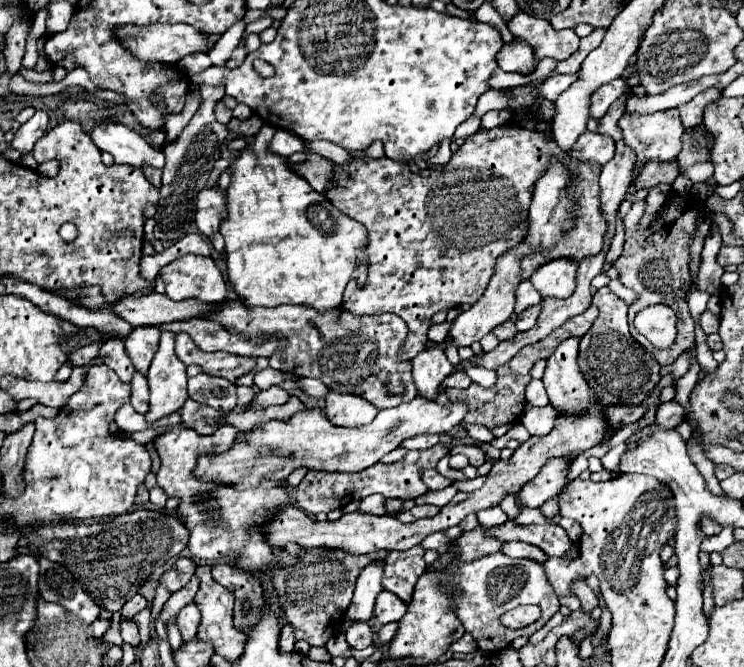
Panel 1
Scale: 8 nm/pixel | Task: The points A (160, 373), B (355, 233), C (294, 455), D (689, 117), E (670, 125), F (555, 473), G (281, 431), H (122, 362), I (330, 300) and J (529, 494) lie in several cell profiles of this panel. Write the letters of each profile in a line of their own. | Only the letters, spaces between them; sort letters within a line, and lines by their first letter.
A
B I
C G
D
E
F J
H

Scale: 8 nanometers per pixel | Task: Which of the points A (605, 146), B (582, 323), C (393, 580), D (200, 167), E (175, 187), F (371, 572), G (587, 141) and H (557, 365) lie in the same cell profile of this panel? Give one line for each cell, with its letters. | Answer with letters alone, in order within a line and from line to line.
A G
B
C
D E
F
H

